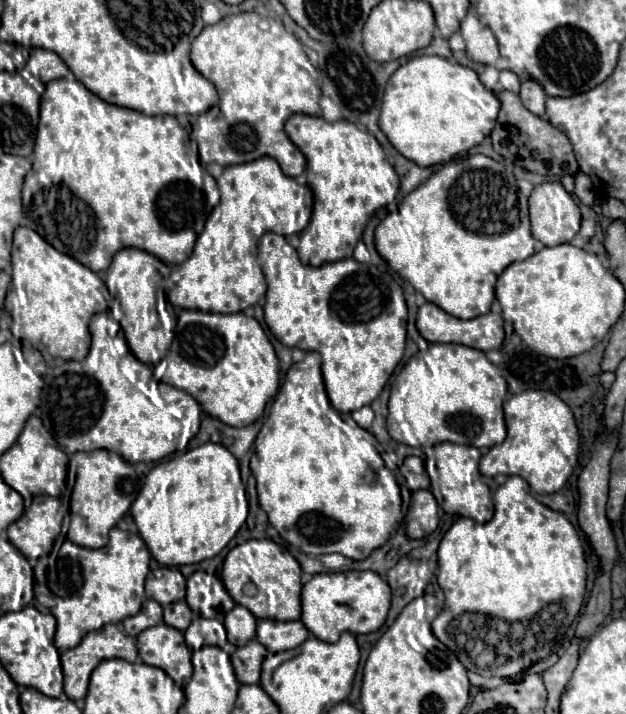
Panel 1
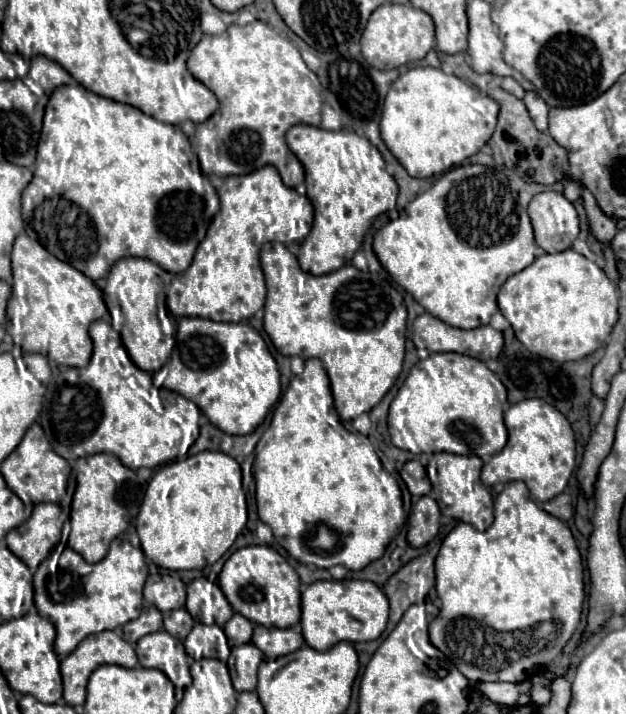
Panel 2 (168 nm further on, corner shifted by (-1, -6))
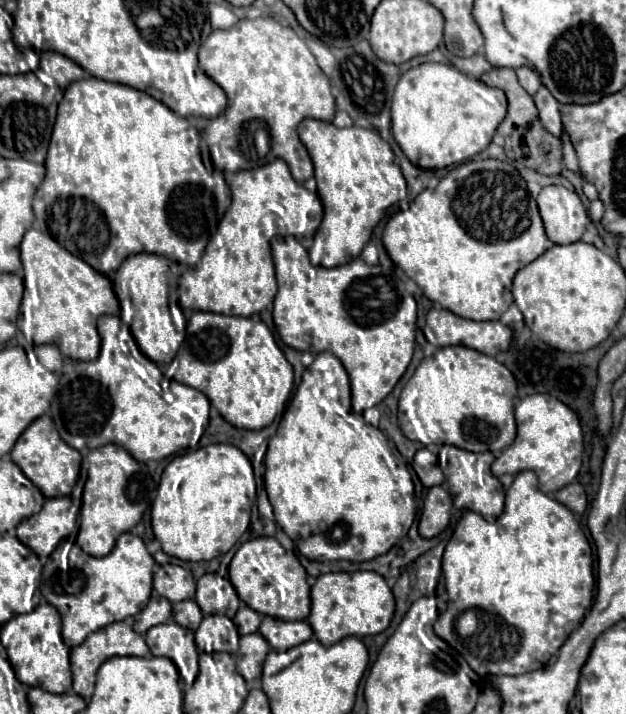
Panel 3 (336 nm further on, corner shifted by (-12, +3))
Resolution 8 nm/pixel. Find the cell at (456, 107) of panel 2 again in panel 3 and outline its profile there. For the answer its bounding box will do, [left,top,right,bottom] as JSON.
[392,63,506,169]

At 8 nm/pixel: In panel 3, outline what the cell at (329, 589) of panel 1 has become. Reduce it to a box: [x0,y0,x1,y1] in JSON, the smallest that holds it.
[308,571,394,645]

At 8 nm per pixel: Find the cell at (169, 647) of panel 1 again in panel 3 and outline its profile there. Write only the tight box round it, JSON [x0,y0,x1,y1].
[144,621,198,689]

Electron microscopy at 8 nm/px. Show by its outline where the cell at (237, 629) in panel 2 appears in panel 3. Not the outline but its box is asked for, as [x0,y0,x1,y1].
[232,605,262,635]

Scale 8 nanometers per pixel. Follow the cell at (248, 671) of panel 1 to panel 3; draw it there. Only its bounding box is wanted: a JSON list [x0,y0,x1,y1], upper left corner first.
[236,633,270,683]

